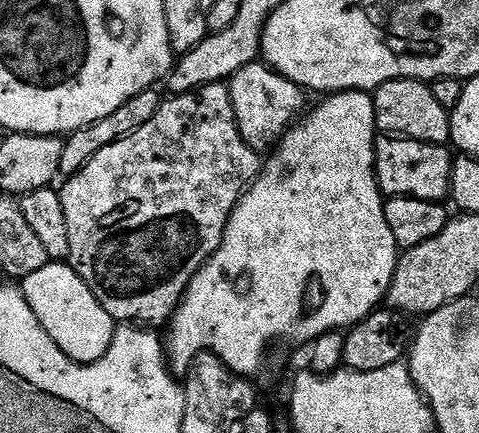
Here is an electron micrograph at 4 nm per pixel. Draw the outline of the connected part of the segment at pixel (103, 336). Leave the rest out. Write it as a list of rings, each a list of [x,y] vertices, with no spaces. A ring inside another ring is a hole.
[[[52,260],[40,272],[21,279],[20,289],[36,320],[52,336],[58,345],[73,362],[98,362],[108,352],[114,339],[116,323],[114,317],[102,307],[100,300],[84,284],[81,276],[62,260]]]

